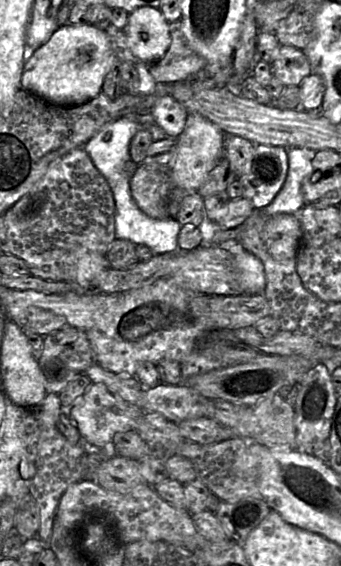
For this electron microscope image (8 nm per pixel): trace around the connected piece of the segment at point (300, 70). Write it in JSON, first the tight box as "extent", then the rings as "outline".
{"extent":[271,45,312,86],"outline":[[[280,45],[277,58],[271,63],[272,75],[287,86],[300,86],[303,79],[312,73],[305,52],[289,45]]]}

